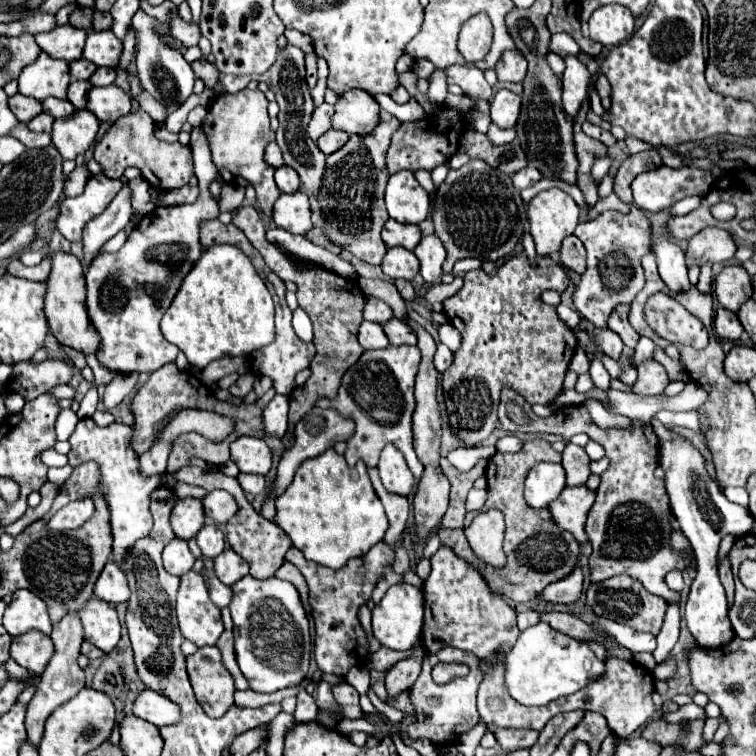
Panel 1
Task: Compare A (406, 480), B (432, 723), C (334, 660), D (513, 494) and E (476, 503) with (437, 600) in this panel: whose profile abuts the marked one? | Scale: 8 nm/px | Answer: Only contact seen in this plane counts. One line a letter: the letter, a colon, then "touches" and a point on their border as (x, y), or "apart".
A: apart
B: touches (458, 648)
C: apart
D: touches (479, 573)
E: apart

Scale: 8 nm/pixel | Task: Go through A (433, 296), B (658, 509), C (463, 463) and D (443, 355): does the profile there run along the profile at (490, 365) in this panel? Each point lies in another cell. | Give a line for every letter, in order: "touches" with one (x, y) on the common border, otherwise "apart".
A: touches (456, 291)
B: touches (498, 417)
C: touches (472, 447)
D: touches (450, 365)

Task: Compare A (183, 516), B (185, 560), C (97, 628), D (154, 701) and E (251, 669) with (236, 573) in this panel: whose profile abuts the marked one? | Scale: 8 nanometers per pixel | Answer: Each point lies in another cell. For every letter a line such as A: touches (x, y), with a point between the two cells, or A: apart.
A: apart
B: apart
C: apart
D: apart
E: touches (238, 579)

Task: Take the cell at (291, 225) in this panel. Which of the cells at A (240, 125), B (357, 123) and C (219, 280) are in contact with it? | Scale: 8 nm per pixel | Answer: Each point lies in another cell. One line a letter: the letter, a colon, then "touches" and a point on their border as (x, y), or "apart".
A: touches (273, 204)
B: apart
C: apart

